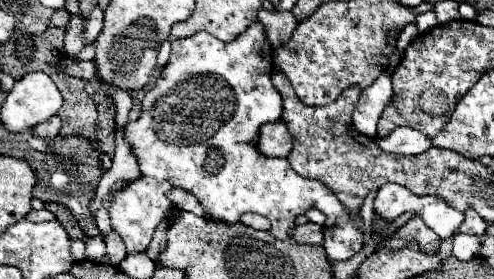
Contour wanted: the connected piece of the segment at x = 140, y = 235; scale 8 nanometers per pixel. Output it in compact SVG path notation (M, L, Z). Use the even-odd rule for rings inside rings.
M253 24L247 32L243 32L237 40L233 40L233 42L229 42L229 44L217 40L215 36L211 36L211 34L207 34L207 32L197 32L197 34L189 36L189 38L179 38L172 43L172 50L167 66L163 68L163 72L161 72L161 76L157 78L155 86L153 86L151 90L147 90L145 96L143 96L139 120L127 122L127 124L125 124L125 140L129 142L131 152L133 152L135 158L137 158L141 176L139 176L137 180L125 182L125 186L123 186L121 190L113 192L113 200L111 200L111 206L107 208L107 212L109 212L109 218L113 220L113 226L115 226L117 234L123 238L123 242L125 242L125 246L127 246L127 252L141 252L141 250L145 250L147 244L151 242L151 236L153 236L155 228L157 228L163 220L167 220L167 218L173 216L173 212L175 212L177 208L175 208L175 204L165 196L165 194L169 194L173 188L183 188L183 190L187 190L189 194L193 194L193 196L199 200L199 204L203 206L207 218L211 218L211 220L215 220L215 222L221 222L221 224L227 224L227 226L239 224L239 222L241 222L241 216L247 214L247 212L261 214L261 216L269 218L269 222L271 222L271 234L273 234L275 238L289 238L289 230L295 228L295 218L297 218L299 214L307 212L309 208L317 208L317 210L321 210L326 216L325 228L327 229L323 229L323 234L324 248L329 262L343 262L343 260L349 260L353 254L357 254L357 252L363 248L363 234L361 234L361 230L355 228L355 224L351 224L351 220L349 220L345 208L341 206L341 202L337 200L337 196L335 196L325 184L299 176L299 174L289 166L289 162L287 162L286 158L265 158L261 152L257 152L255 142L257 142L259 126L261 126L261 124L267 124L267 122L277 122L277 120L281 120L281 102L283 102L283 100L281 100L279 92L275 90L275 86L271 84L271 72L273 72L273 56L271 56L271 50L267 52L265 34L263 34L263 26L261 26L261 24Z

